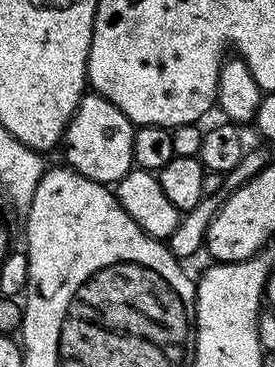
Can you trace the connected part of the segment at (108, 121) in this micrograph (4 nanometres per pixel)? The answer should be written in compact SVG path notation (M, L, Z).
M94 92L84 93L75 115L67 121L67 131L63 133L62 161L70 169L76 170L94 182L114 184L120 182L133 168L133 136L135 126L117 104L105 100Z

